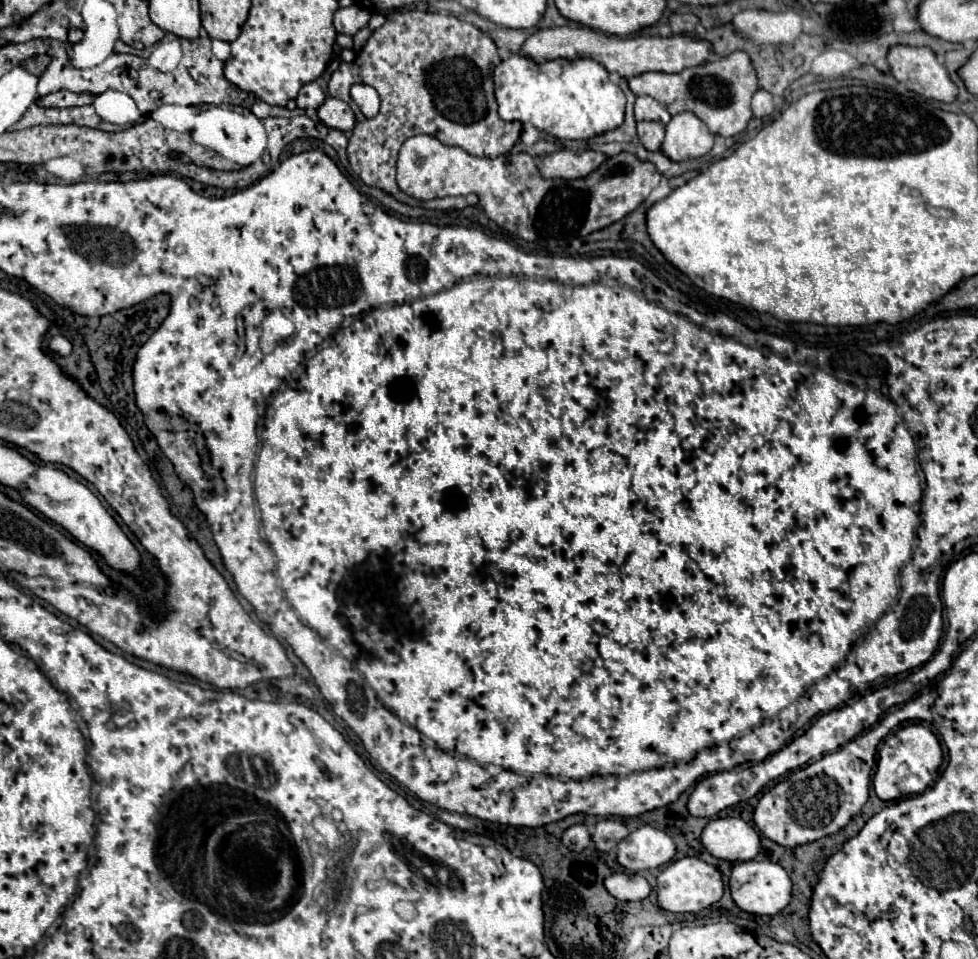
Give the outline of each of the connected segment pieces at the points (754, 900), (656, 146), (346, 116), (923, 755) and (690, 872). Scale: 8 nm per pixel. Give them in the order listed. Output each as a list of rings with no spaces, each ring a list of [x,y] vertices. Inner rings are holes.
[[[750,860],[750,862],[740,862],[732,868],[730,892],[732,892],[734,902],[742,910],[746,910],[750,914],[760,914],[760,916],[764,916],[764,914],[774,916],[788,906],[790,896],[792,896],[792,880],[788,876],[788,872],[776,862]]]
[[[638,122],[638,138],[646,150],[658,152],[664,140],[664,124],[658,122]]]
[[[328,96],[320,106],[318,106],[318,118],[328,126],[328,128],[336,128],[342,132],[350,132],[354,128],[354,112],[350,110],[350,106],[338,98]]]
[[[908,724],[898,728],[894,734],[890,734],[884,744],[882,750],[878,754],[878,766],[876,766],[876,774],[874,774],[874,790],[876,796],[884,802],[895,801],[904,796],[912,796],[922,794],[930,782],[934,782],[938,778],[938,770],[942,764],[942,748],[938,738],[934,736],[934,732],[922,724]],[[906,766],[908,774],[906,776],[898,776],[898,768]]]
[[[686,856],[670,862],[664,872],[658,876],[658,904],[668,912],[690,912],[696,914],[714,902],[718,902],[724,894],[722,874],[716,866],[706,864],[696,856]]]

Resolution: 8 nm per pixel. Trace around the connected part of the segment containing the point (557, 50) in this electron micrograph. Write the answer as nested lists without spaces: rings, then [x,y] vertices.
[[[542,28],[534,32],[520,48],[520,54],[532,58],[534,62],[548,62],[548,60],[574,60],[574,58],[592,58],[600,62],[608,72],[618,72],[624,78],[634,78],[644,72],[666,72],[674,74],[690,66],[704,64],[712,54],[712,46],[706,40],[692,40],[688,36],[634,36],[634,38],[618,38],[606,36],[602,32],[590,28]]]

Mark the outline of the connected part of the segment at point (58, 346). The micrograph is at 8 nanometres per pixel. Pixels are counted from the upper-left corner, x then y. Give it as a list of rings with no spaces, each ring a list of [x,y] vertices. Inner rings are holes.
[[[52,336],[50,348],[52,348],[56,354],[60,354],[60,356],[68,356],[70,350],[72,350],[72,344],[70,344],[64,336]]]

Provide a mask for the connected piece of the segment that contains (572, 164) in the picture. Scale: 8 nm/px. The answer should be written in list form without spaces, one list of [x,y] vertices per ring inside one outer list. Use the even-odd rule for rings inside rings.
[[[560,150],[554,154],[548,154],[538,160],[538,170],[544,178],[582,178],[588,176],[594,168],[598,168],[606,160],[606,154],[594,152],[594,150]]]

